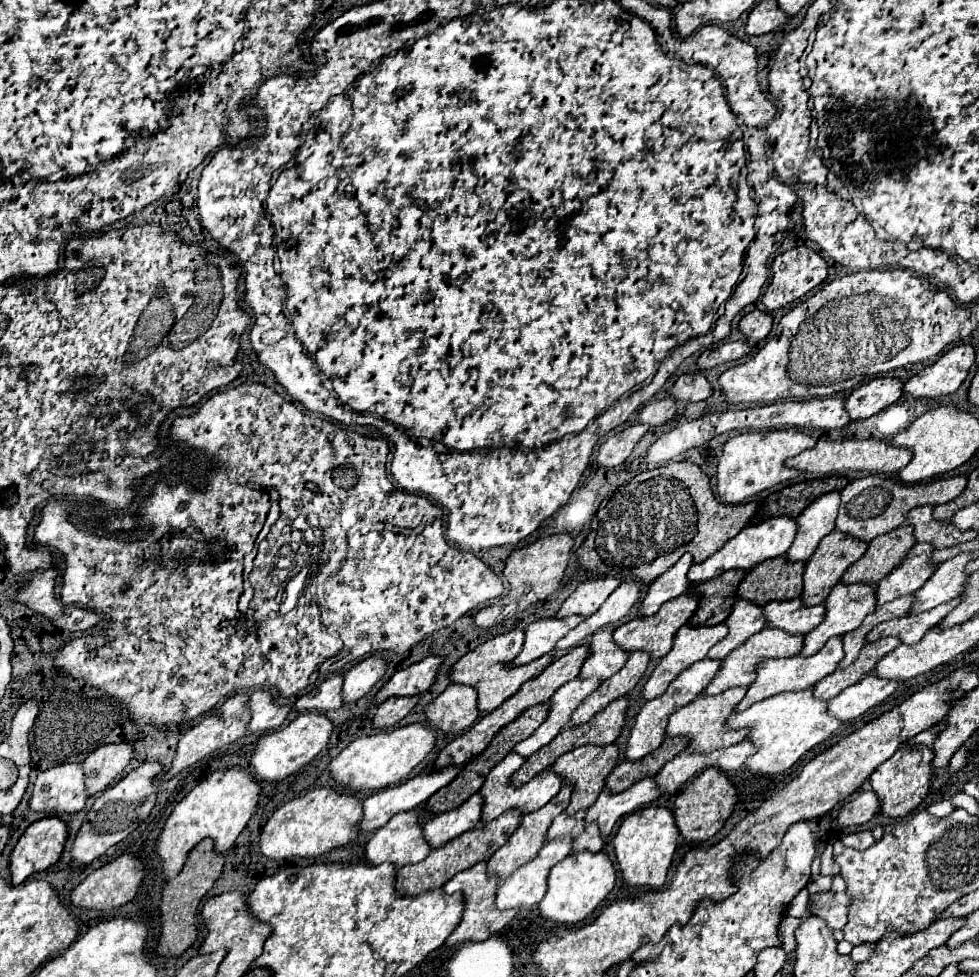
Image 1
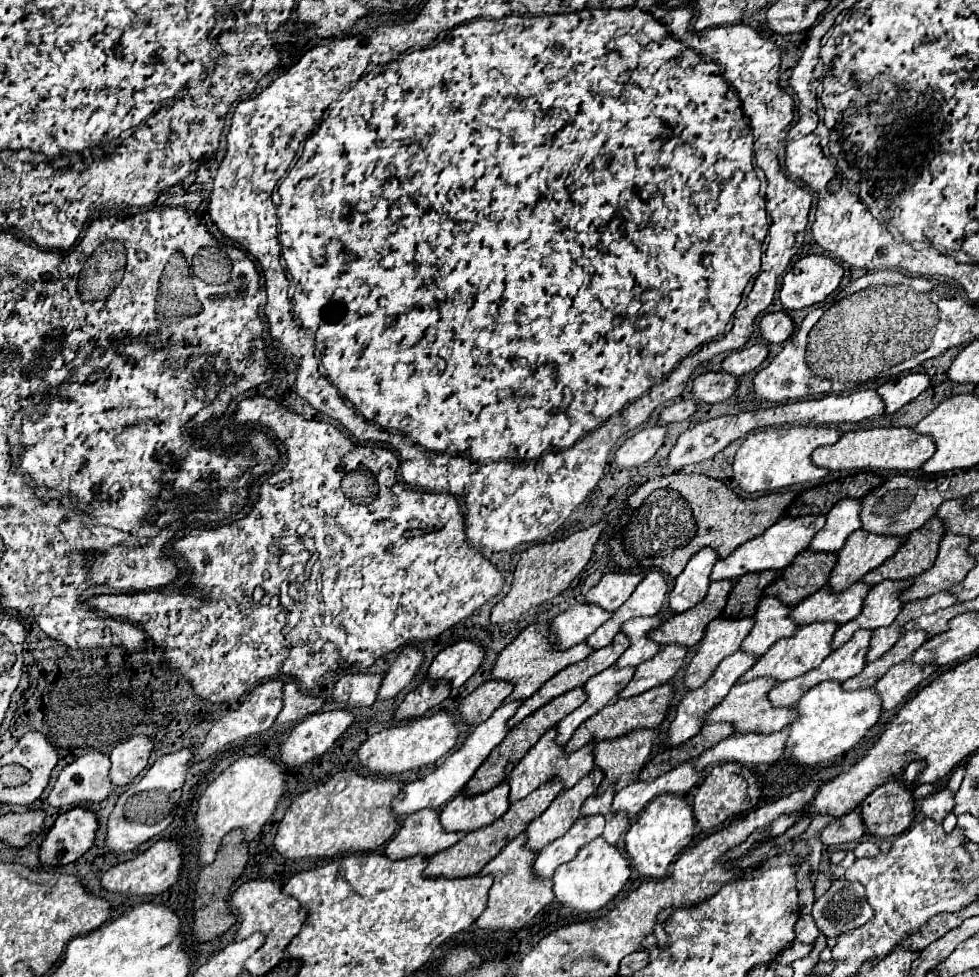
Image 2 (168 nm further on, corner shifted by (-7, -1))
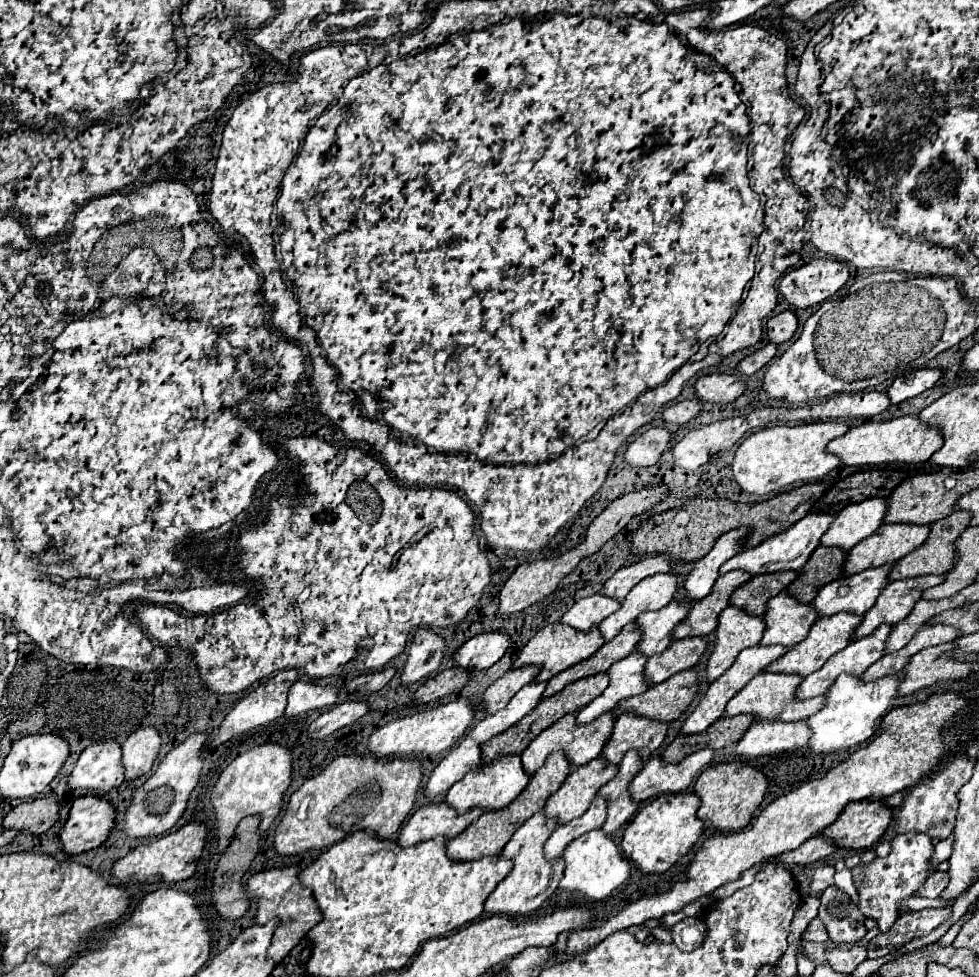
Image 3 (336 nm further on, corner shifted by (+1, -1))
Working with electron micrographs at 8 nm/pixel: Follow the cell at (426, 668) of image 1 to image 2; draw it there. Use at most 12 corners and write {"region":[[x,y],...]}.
{"region":[[456,642],[430,664],[426,678],[460,688],[480,666],[484,650]]}

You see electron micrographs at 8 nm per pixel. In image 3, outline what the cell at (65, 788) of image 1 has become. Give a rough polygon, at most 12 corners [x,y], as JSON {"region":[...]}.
{"region":[[114,740],[88,746],[68,780],[108,792],[124,782]]}

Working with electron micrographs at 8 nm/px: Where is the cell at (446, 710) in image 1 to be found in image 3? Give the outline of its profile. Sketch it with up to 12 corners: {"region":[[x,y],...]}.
{"region":[[538,666],[506,672],[486,692],[486,712],[502,710],[512,696],[530,684]]}

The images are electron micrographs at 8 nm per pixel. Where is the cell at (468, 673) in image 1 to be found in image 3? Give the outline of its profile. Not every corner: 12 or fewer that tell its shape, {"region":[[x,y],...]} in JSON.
{"region":[[550,624],[518,652],[514,666],[542,666],[536,680],[590,658],[598,626]]}

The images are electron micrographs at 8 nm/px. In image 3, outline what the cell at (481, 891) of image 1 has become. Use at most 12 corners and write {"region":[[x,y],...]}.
{"region":[[534,814],[502,850],[512,872],[486,900],[490,914],[526,914],[552,896],[562,856],[544,858],[558,826]]}

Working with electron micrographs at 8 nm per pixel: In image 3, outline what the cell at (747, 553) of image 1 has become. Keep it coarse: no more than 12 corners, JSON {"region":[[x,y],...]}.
{"region":[[808,514],[790,530],[748,548],[720,574],[800,570],[834,522]]}

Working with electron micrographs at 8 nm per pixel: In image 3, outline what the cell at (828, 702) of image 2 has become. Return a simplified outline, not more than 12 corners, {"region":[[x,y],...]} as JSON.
{"region":[[840,674],[808,718],[810,750],[868,742],[904,674]]}

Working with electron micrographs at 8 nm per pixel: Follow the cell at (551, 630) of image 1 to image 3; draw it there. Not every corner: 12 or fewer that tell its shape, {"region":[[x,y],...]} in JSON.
{"region":[[604,594],[578,600],[562,622],[590,630],[622,604]]}

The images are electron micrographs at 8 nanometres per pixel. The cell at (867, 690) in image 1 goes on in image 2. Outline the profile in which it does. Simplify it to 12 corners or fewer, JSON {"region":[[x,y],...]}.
{"region":[[892,666],[872,688],[882,710],[896,708],[936,666]]}

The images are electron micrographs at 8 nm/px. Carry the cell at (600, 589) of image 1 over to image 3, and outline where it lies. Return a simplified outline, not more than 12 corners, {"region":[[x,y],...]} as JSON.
{"region":[[648,556],[620,568],[602,594],[626,598],[628,590],[658,572],[670,572],[666,556]]}

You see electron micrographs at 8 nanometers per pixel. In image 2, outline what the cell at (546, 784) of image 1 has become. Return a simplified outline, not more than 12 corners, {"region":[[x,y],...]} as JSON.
{"region":[[548,730],[508,776],[510,802],[540,784],[572,788],[594,768],[592,744],[564,754]]}

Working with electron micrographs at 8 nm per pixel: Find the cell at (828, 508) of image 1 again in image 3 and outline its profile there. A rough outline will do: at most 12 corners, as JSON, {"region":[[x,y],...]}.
{"region":[[886,498],[838,512],[822,546],[854,548],[888,514]]}

